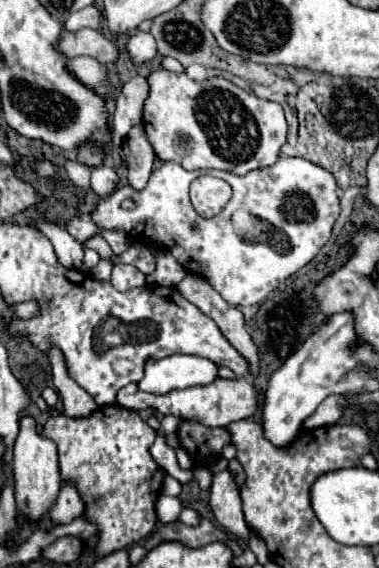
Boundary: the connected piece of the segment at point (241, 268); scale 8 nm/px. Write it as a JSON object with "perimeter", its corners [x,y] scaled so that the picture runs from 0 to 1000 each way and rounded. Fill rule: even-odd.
{"perimeter":[[[736,276],[720,294],[641,312],[567,298],[493,301],[456,283],[425,287],[377,336],[335,326],[266,350],[245,368],[245,389],[330,407],[351,428],[446,438],[499,481],[562,488],[551,498],[594,530],[652,540],[694,530],[852,438],[894,375],[889,322],[863,298],[794,276]],[[536,305],[583,312],[615,329],[609,354],[562,386],[525,382],[499,354],[499,326]],[[330,350],[351,350],[356,368],[319,368]]]}

